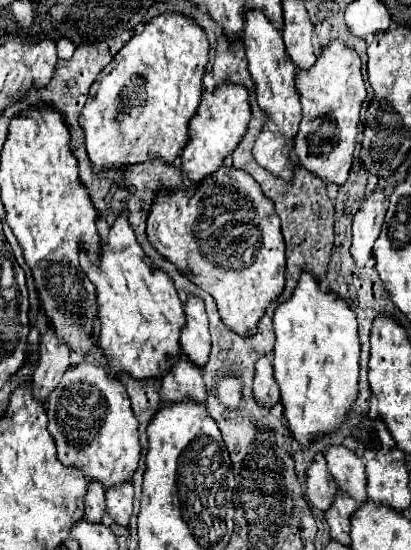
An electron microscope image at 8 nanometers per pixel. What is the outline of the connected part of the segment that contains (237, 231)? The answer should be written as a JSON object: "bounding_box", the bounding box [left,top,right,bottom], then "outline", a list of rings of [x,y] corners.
{"bounding_box":[147,166,285,336],"outline":[[[223,166],[223,168],[219,168],[219,172],[215,172],[215,176],[207,176],[207,180],[201,180],[199,184],[195,184],[191,188],[179,188],[177,192],[159,192],[159,196],[155,196],[155,204],[151,206],[151,216],[147,218],[147,236],[149,236],[149,242],[157,248],[157,252],[161,252],[171,262],[175,262],[181,272],[185,272],[195,284],[199,284],[203,290],[207,290],[215,298],[221,320],[233,332],[237,332],[241,336],[251,336],[253,332],[257,332],[257,322],[265,314],[265,308],[271,304],[271,300],[275,300],[283,292],[283,286],[285,286],[285,244],[283,244],[283,236],[281,236],[281,228],[279,228],[279,216],[275,216],[275,208],[273,208],[271,200],[267,200],[267,196],[263,194],[261,186],[243,168]]]}

